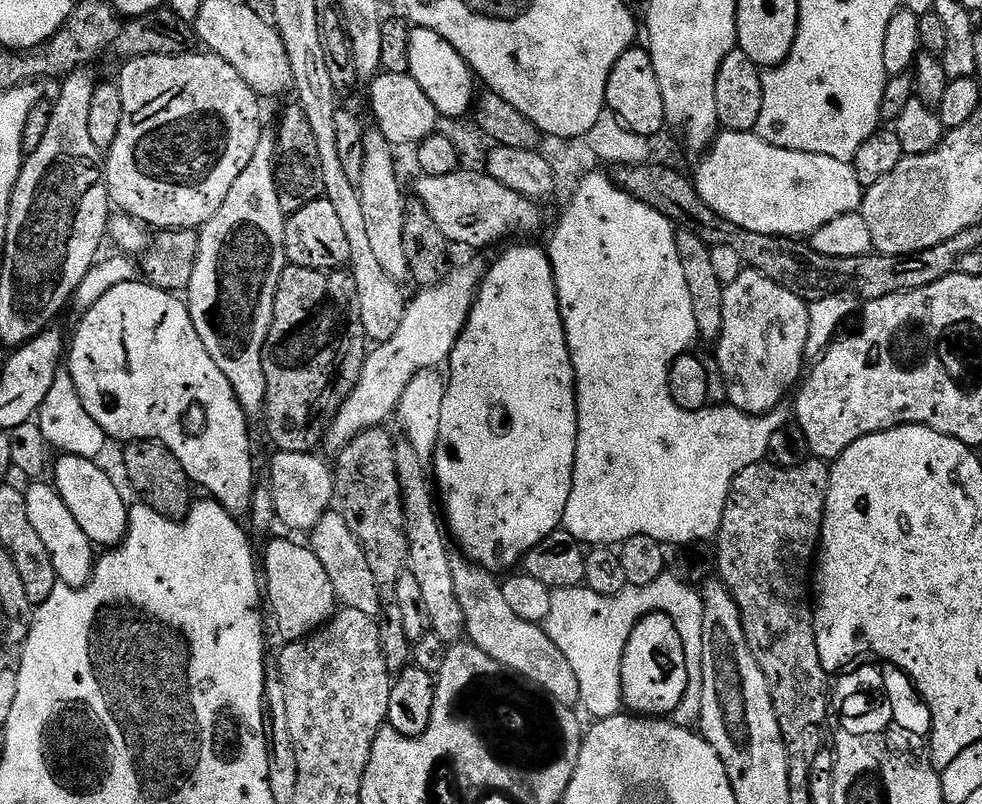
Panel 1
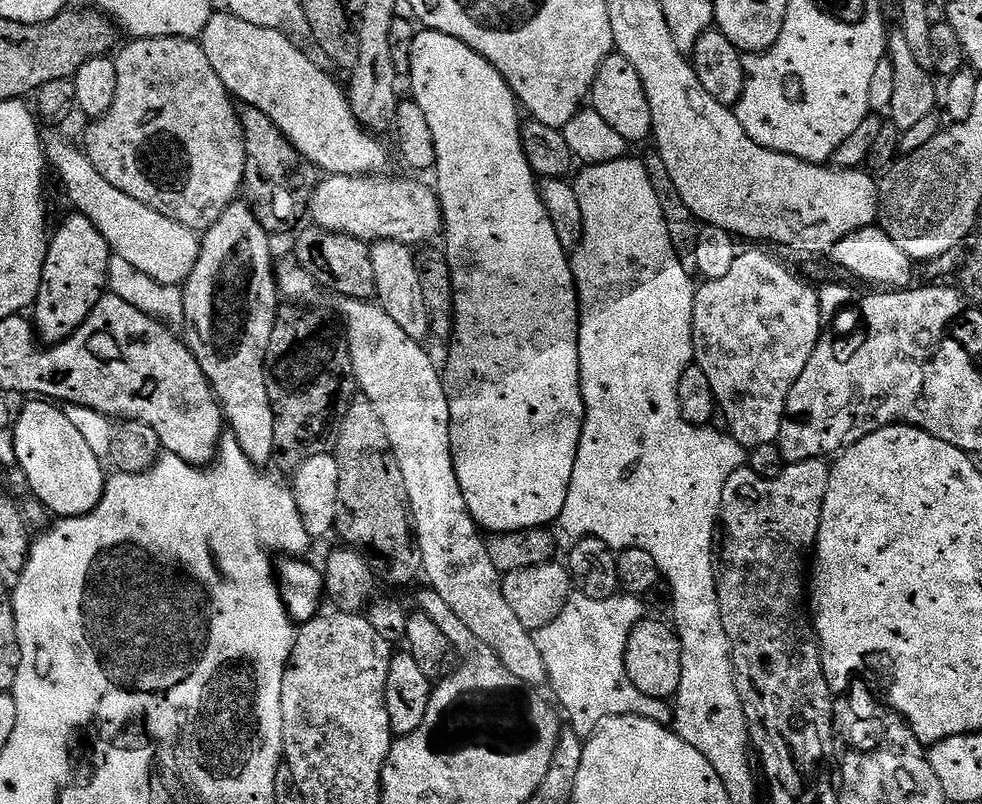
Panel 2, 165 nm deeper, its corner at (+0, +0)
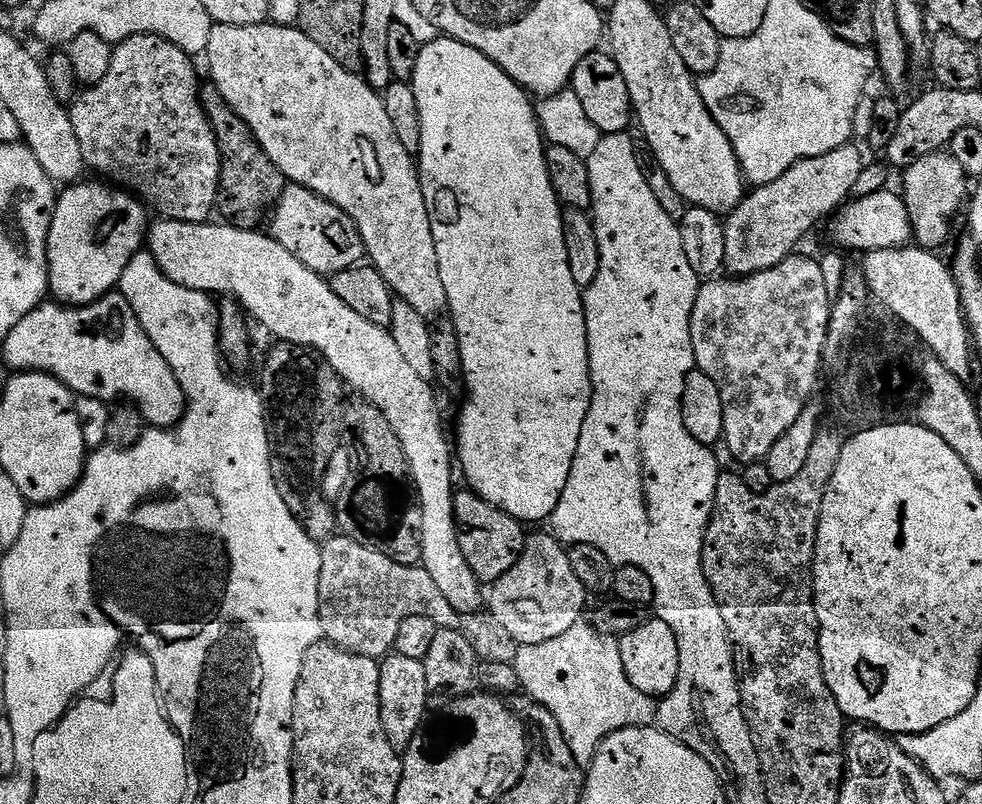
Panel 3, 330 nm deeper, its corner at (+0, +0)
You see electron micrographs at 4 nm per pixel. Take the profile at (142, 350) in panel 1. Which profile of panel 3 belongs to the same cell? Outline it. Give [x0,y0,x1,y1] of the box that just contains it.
[2,294,188,428]

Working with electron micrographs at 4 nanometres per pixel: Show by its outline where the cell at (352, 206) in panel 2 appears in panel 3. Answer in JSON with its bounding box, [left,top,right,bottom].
[270,182,364,278]

